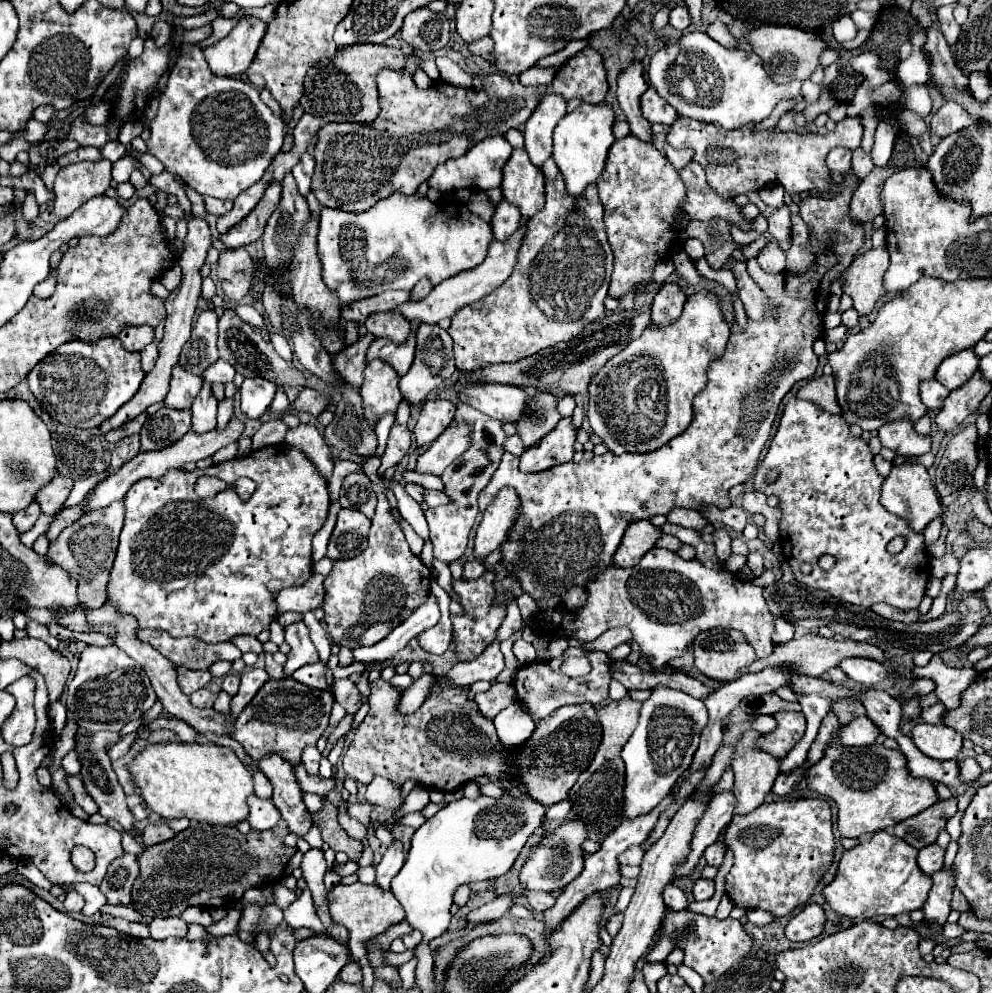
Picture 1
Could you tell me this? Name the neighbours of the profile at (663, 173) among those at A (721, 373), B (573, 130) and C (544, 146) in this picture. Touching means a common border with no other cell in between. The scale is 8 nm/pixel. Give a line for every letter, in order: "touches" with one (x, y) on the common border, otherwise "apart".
A: apart
B: touches (605, 162)
C: apart

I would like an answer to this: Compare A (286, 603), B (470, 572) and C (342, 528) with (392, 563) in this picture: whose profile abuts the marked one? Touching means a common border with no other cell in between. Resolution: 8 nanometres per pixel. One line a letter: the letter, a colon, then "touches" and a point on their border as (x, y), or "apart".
A: touches (325, 591)
B: apart
C: touches (364, 549)

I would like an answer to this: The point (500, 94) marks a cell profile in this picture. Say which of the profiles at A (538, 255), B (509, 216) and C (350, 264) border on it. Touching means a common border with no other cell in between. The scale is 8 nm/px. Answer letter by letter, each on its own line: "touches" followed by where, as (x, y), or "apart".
A: apart
B: apart
C: touches (370, 207)

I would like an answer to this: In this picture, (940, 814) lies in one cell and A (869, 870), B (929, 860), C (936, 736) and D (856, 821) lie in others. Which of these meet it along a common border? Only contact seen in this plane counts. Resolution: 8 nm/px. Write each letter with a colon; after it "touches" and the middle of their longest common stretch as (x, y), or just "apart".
A: touches (903, 840)
B: touches (927, 846)
C: apart
D: touches (915, 814)

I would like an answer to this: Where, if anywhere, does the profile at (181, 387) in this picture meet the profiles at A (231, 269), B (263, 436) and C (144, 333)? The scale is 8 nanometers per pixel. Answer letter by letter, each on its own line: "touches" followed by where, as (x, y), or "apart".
A: apart
B: apart
C: apart

